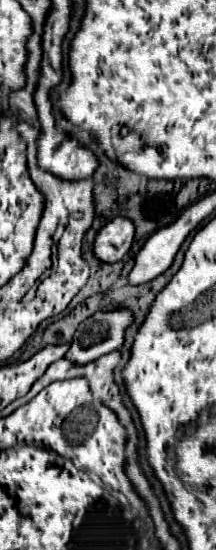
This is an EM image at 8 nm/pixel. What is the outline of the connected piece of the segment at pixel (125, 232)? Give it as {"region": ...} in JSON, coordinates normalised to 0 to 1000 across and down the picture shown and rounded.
{"region":[[[528,395],[500,409],[481,409],[435,442],[435,464],[481,478],[565,475],[630,427],[630,409],[593,395]]]}

